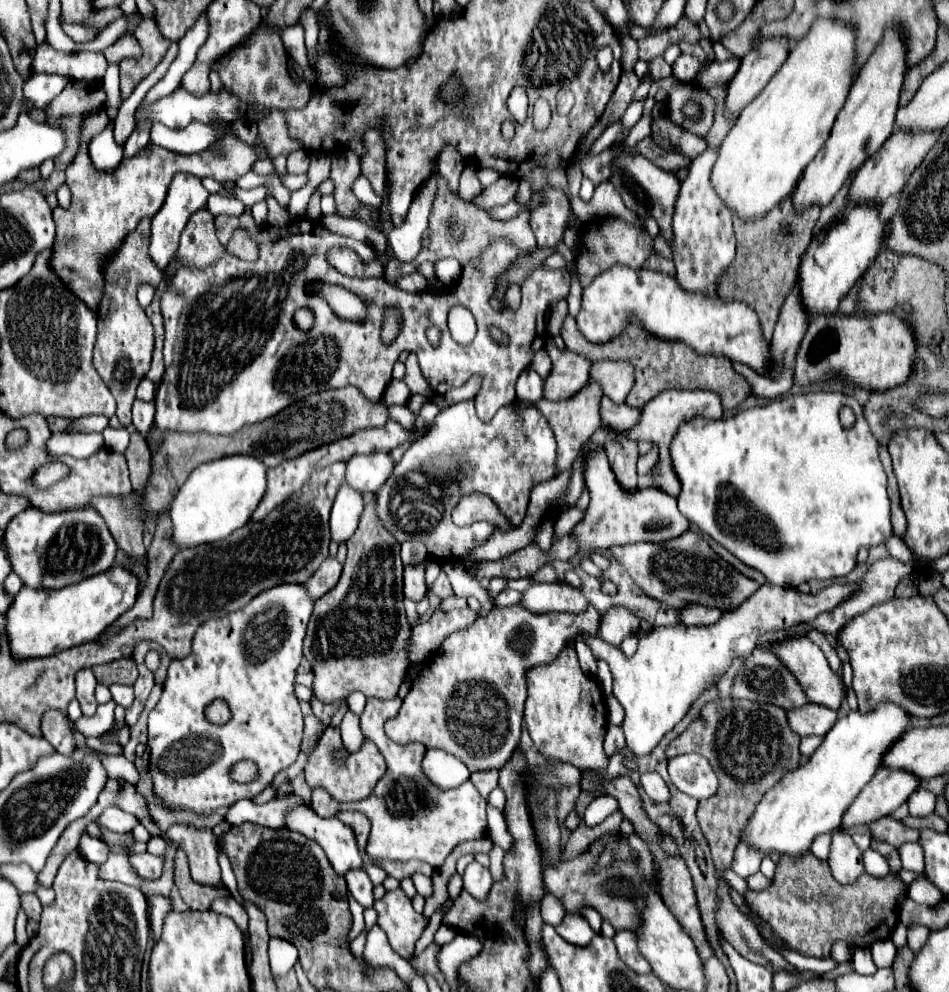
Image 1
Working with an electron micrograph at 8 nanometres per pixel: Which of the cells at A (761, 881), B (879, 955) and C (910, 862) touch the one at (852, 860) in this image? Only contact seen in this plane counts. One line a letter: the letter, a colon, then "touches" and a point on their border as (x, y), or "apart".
A: apart
B: apart
C: apart

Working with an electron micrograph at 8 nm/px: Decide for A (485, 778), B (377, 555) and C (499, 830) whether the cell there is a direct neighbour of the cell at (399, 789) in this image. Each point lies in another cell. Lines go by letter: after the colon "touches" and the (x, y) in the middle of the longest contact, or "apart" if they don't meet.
A: touches (477, 789)
B: touches (381, 698)
C: touches (486, 819)

